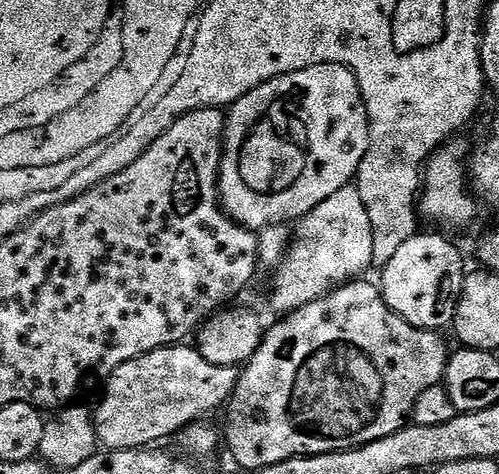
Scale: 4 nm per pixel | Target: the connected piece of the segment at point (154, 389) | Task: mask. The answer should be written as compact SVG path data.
M189 344L164 346L158 350L147 352L135 360L127 360L127 364L119 364L119 368L115 368L108 375L107 381L109 381L109 383L107 383L105 386L105 395L102 396L101 403L98 404L97 410L95 406L95 421L97 423L98 443L100 443L100 445L107 450L139 450L142 448L152 447L154 444L164 443L161 442L164 440L164 438L169 438L172 436L172 434L174 434L174 436L180 435L182 431L184 431L185 427L192 426L200 423L202 420L208 419L205 417L207 417L212 410L219 409L218 411L220 411L222 407L228 403L229 397L233 395L233 390L237 387L238 373L239 370L236 366L223 367L219 364L211 364L210 361L205 360L203 356L200 355L197 349Z

